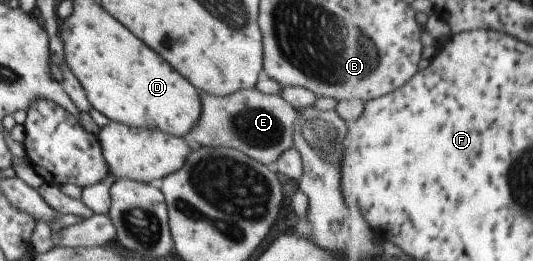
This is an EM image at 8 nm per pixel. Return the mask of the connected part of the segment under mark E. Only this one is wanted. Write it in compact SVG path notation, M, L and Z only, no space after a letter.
M256 88L237 91L224 97L200 92L202 113L190 134L200 145L213 148L234 148L264 165L277 162L279 156L293 146L292 131L298 119L296 107L282 96L267 95Z

